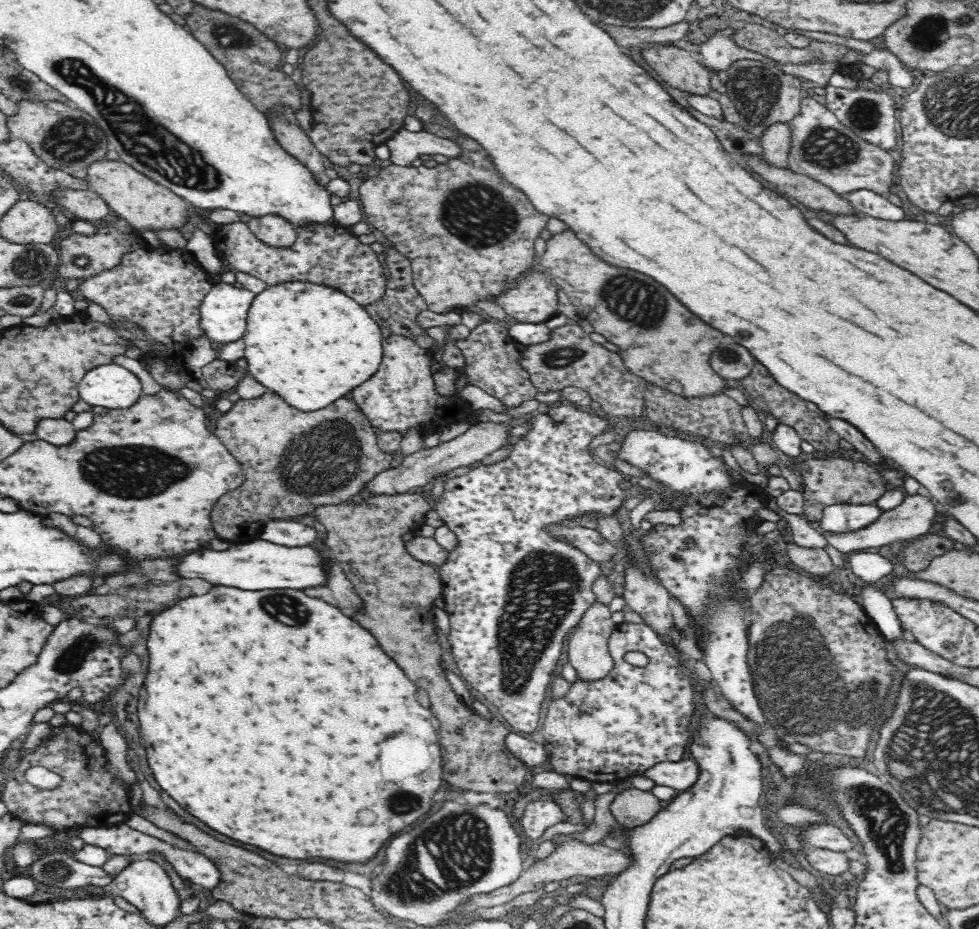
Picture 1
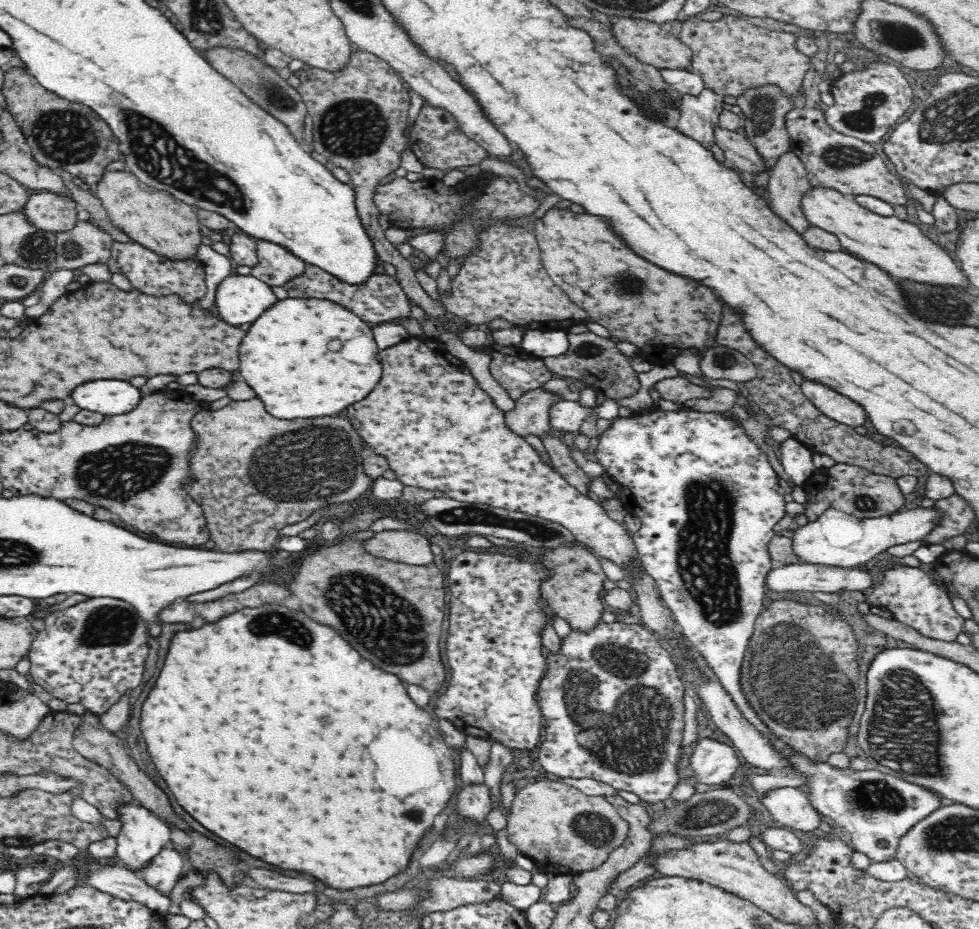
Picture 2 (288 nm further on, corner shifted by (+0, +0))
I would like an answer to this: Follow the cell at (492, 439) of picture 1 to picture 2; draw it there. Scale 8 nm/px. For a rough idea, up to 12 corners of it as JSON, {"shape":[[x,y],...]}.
{"shape":[[546,390],[522,396],[502,412],[502,424],[524,440],[548,434],[548,406]]}

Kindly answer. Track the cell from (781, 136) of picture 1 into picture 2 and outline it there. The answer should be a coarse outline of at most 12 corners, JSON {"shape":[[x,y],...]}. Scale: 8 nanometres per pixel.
{"shape":[[796,152],[778,156],[770,204],[798,232],[810,228],[802,198],[812,190]]}

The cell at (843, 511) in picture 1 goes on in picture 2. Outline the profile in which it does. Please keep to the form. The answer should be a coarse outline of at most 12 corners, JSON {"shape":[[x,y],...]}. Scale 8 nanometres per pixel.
{"shape":[[826,510],[794,536],[806,564],[856,568],[920,542],[934,510]]}

